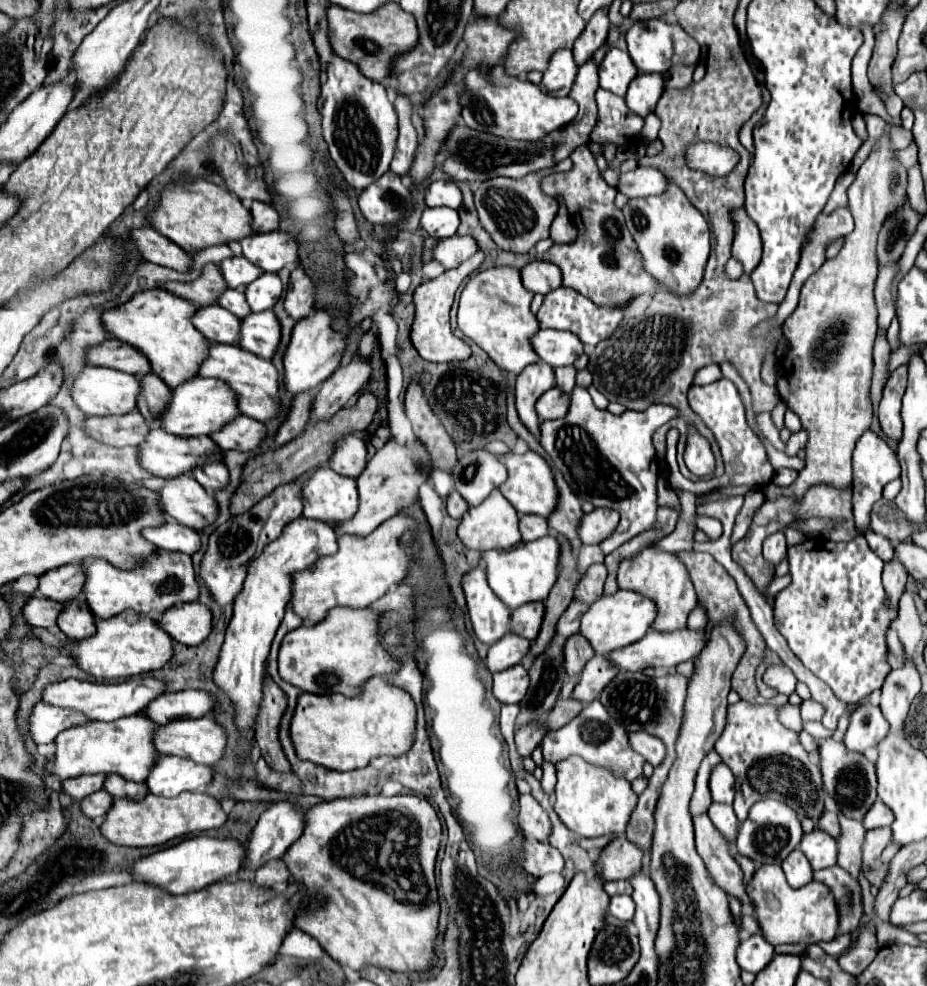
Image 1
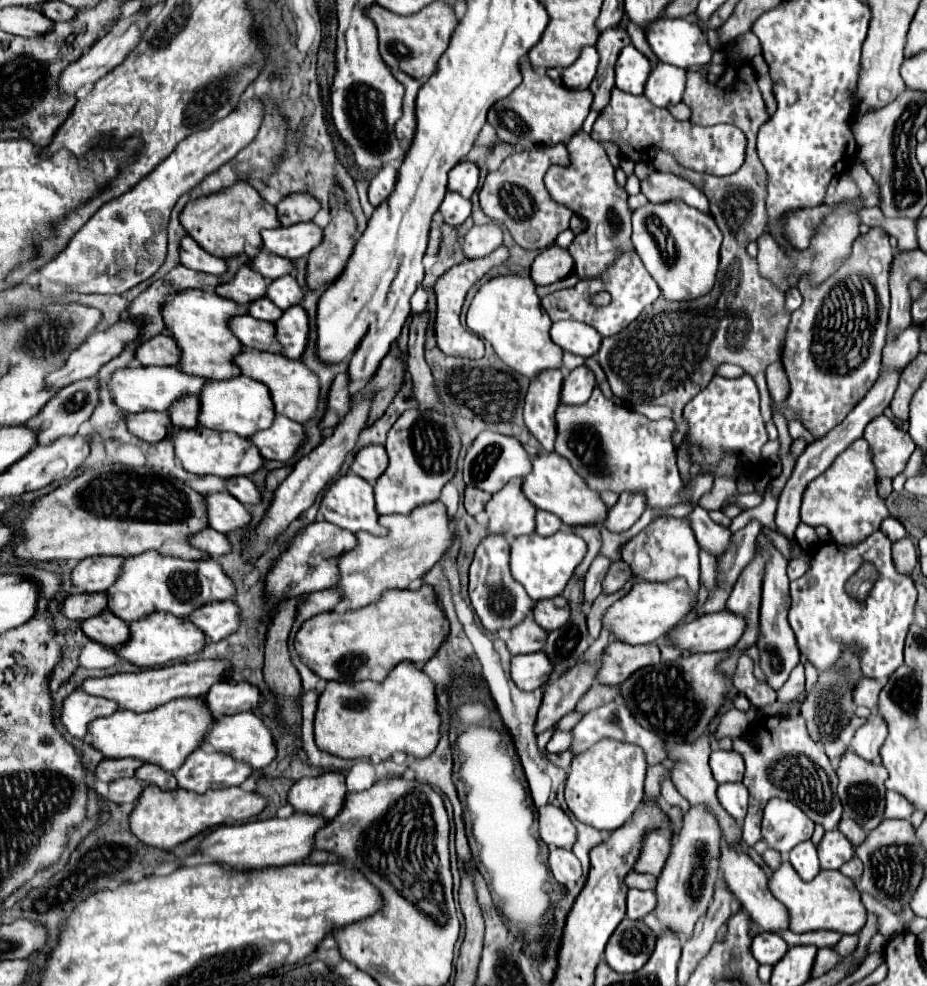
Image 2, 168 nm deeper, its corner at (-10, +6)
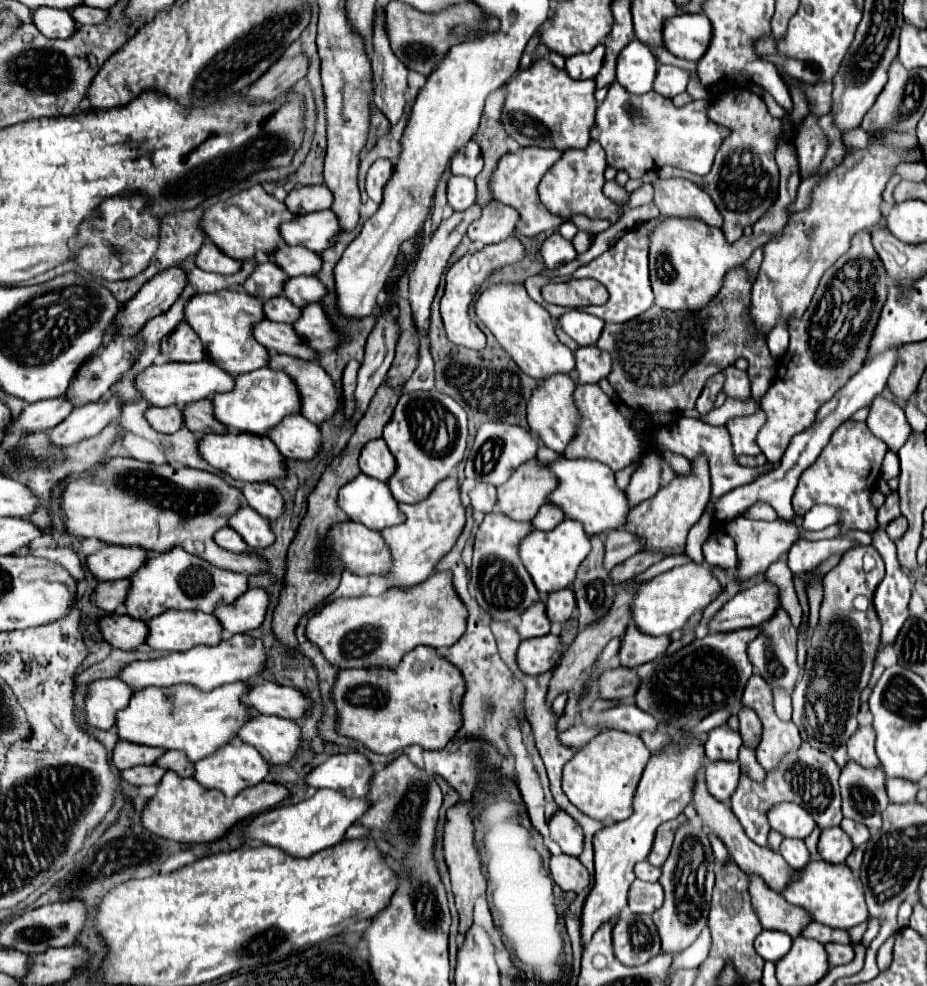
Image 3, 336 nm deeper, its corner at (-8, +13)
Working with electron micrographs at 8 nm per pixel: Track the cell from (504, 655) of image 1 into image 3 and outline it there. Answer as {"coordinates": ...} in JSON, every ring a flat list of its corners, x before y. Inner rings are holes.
{"coordinates":[[538,601,532,607,528,607,522,613,522,621,516,627,516,631,518,631,518,635,522,639,542,637,542,635,548,635,550,633,550,621,546,617,546,609,544,609,544,603,542,601]]}

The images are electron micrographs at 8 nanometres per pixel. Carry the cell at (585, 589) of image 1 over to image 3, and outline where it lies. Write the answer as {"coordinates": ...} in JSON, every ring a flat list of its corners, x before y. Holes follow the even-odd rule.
{"coordinates":[[640,551,640,553,636,553,636,555,628,557,626,561,622,561,620,565,616,565,616,567,610,571,610,579,612,579,612,583,616,583,616,585,618,585,618,583,624,583,624,581,632,579,634,575,646,571,650,565,658,563,660,559,662,559,660,553]]}

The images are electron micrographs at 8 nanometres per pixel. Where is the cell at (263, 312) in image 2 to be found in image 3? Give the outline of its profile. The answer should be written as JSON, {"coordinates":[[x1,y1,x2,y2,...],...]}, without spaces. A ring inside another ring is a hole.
{"coordinates":[[278,295,264,303,264,315,270,321,294,323,300,317,300,309,296,305,292,305,284,295]]}

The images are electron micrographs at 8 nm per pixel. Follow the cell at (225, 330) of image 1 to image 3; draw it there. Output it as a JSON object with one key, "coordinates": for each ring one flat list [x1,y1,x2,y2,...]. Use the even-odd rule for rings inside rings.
{"coordinates":[[260,321,252,327,252,335,258,343,262,343,268,353,286,353,292,357,302,357,302,359,316,359,316,351,312,351,292,329,288,323,274,323,274,321]]}

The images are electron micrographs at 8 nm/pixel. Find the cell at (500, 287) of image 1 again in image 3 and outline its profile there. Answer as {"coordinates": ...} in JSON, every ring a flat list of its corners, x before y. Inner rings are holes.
{"coordinates":[[494,283,474,299,476,317,492,331,502,349,516,361,516,365,532,379,544,379,554,373,570,373,574,369,572,351,562,345,554,333,554,319,536,305,522,283]]}

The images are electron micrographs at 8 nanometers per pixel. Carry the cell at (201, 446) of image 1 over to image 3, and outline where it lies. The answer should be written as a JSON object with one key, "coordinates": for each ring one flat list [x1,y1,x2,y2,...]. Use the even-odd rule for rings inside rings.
{"coordinates":[[208,433,198,441,200,455,206,463,210,463,214,469,228,473,232,479,238,481,272,481,276,477,284,477,284,457,278,453,276,445,262,435,252,433]]}

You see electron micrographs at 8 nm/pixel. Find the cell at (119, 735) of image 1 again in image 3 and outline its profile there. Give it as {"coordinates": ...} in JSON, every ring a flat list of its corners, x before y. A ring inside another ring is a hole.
{"coordinates":[[244,683,220,685,208,693,192,689,192,685,174,685,174,687,148,687,136,691,128,703,128,707,116,713,116,733,120,739,162,747,162,749,178,749,184,751,188,761,198,761,230,743,236,737,236,729,250,719,248,707,240,703,240,697,246,693]]}

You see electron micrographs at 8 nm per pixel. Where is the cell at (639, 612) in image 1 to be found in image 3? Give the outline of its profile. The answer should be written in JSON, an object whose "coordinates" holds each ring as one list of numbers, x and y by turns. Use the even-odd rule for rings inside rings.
{"coordinates":[[694,563,674,567,662,575,656,575,654,579,642,583,636,589,632,605,630,605,632,623,640,629,640,633,646,633,646,635,670,635,672,631,682,629,686,619,694,611,704,609,710,601,714,601,720,591,722,591,722,585,712,575,712,569,708,563,704,563,700,567]]}

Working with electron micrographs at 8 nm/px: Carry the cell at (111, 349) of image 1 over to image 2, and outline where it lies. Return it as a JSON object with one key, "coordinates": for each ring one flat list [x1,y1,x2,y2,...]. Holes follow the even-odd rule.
{"coordinates":[[160,334,160,336,154,336,152,340,138,346,136,360,142,366,176,366,180,360,178,350,180,348,174,338]]}

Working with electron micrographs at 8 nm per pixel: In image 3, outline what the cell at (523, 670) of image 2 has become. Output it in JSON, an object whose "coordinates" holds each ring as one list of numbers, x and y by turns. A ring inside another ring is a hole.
{"coordinates":[[544,635,538,639,524,639,516,653,516,663,526,675,542,675,552,671,562,655,562,643,556,635]]}

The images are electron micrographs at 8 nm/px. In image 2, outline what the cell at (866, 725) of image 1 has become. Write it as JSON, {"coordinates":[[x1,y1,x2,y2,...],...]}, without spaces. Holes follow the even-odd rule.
{"coordinates":[[878,712,870,714,868,722,864,726,860,726,850,742,850,748,864,760,868,762,876,762,880,756,880,746,884,744,884,738,888,734,886,722,882,720,882,716,878,716]]}

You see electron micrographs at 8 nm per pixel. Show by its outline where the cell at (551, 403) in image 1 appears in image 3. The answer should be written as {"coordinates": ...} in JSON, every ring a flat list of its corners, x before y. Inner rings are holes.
{"coordinates":[[580,347,576,351,576,385,598,383,610,373,610,355,598,347]]}

